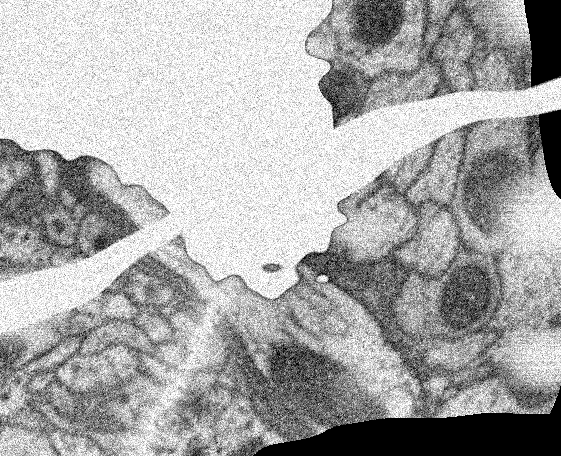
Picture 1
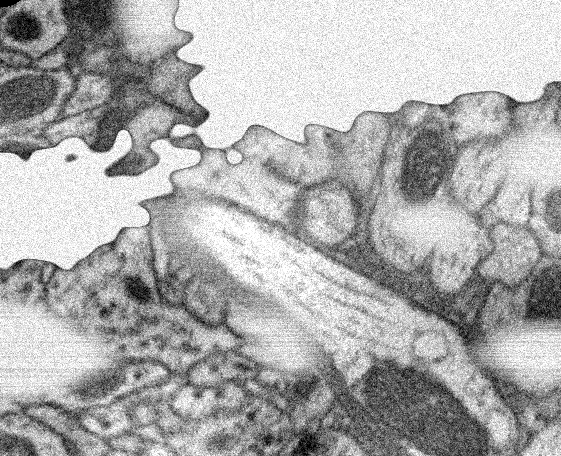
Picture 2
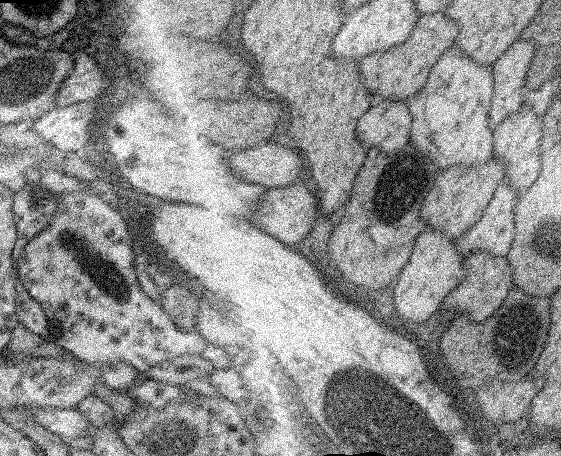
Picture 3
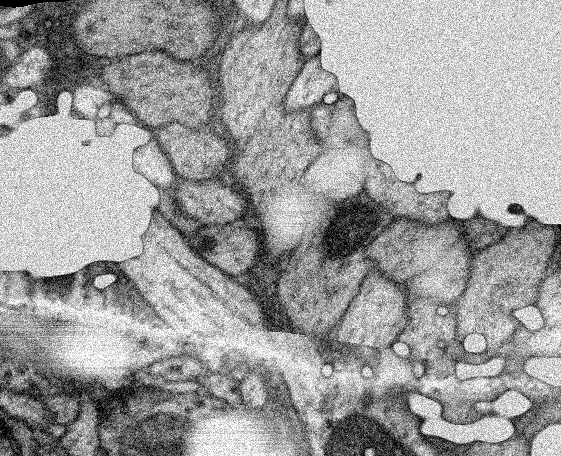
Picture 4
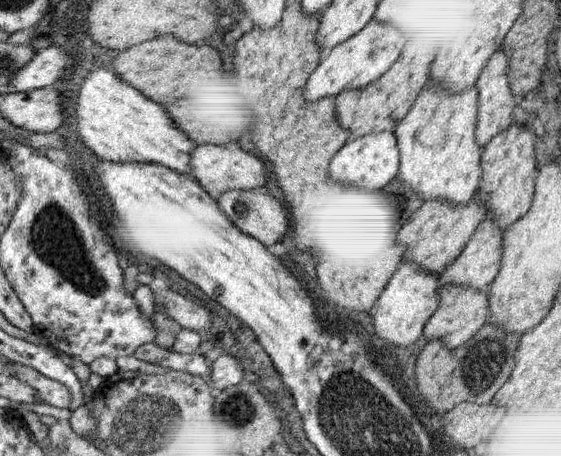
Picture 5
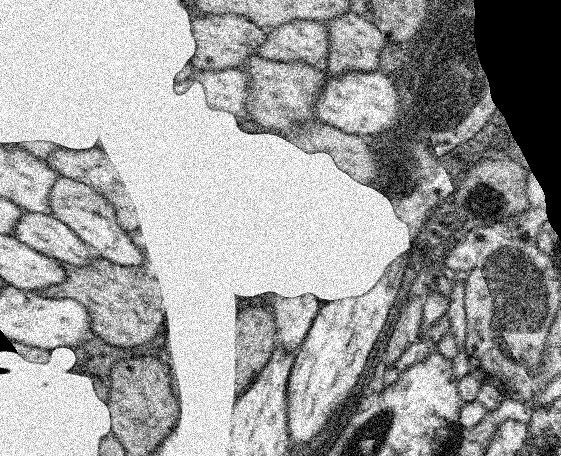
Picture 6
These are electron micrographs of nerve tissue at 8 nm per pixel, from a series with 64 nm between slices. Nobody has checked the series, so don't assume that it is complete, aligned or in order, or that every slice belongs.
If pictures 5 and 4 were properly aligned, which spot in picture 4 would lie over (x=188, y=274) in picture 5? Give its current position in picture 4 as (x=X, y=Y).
(x=140, y=291)

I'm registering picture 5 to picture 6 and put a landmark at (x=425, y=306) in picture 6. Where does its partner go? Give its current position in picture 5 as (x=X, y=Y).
(x=189, y=329)

